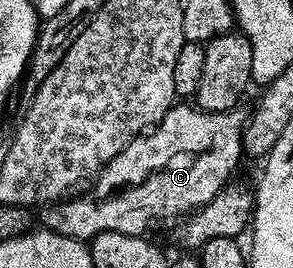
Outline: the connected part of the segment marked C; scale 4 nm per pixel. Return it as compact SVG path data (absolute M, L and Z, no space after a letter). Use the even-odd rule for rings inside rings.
M176 103L156 126L136 137L121 153L114 155L110 163L96 174L89 197L61 199L43 210L43 228L61 233L63 237L75 237L78 241L91 242L100 232L116 231L124 235L144 237L151 225L168 221L171 217L183 218L202 208L218 191L229 184L244 153L244 126L246 117L240 111L211 113L192 103Z

